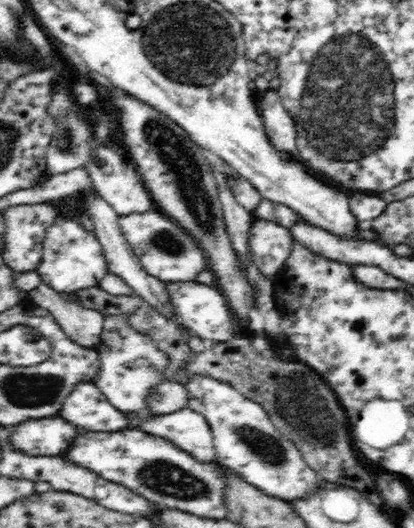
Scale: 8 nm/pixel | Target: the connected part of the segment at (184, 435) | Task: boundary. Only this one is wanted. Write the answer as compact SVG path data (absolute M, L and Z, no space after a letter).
M189 407L166 415L143 417L124 413L128 420L127 429L151 430L151 434L163 434L163 438L171 438L175 446L183 450L191 450L201 461L215 461L216 450L214 438L205 417Z

